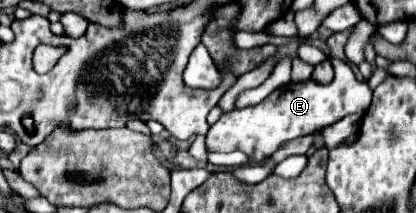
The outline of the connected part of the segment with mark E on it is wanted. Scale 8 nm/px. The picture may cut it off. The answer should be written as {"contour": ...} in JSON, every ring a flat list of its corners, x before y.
{"contour":[[335,59,333,63,335,77,327,85,319,85,313,79,303,83,289,83,273,91,267,99,263,99,255,107,245,107,239,111,223,113,221,119,211,125,207,133,207,151,243,151,249,155,251,163,261,163,275,153,281,143,291,141,295,137,311,135,323,127,333,125,345,115,365,113,371,103,371,89,365,81,357,81,351,67,345,61]]}

